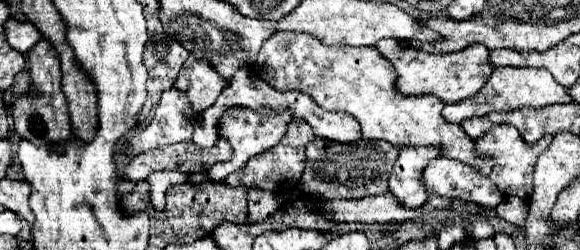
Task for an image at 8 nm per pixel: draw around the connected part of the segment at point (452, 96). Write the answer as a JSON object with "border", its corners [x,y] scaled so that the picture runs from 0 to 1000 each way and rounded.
{"border":[[[666,148],[648,172],[648,196],[655,204],[655,220],[662,236],[669,236],[679,260],[679,276],[686,292],[683,356],[686,356],[686,372],[693,372],[700,388],[752,380],[762,412],[790,412],[790,404],[817,388],[834,348],[834,332],[841,324],[841,308],[848,292],[848,268],[841,252],[845,204],[831,172],[807,180],[803,196],[786,204],[786,212],[752,220],[752,212],[734,212],[728,196],[703,188],[697,164]]]}

